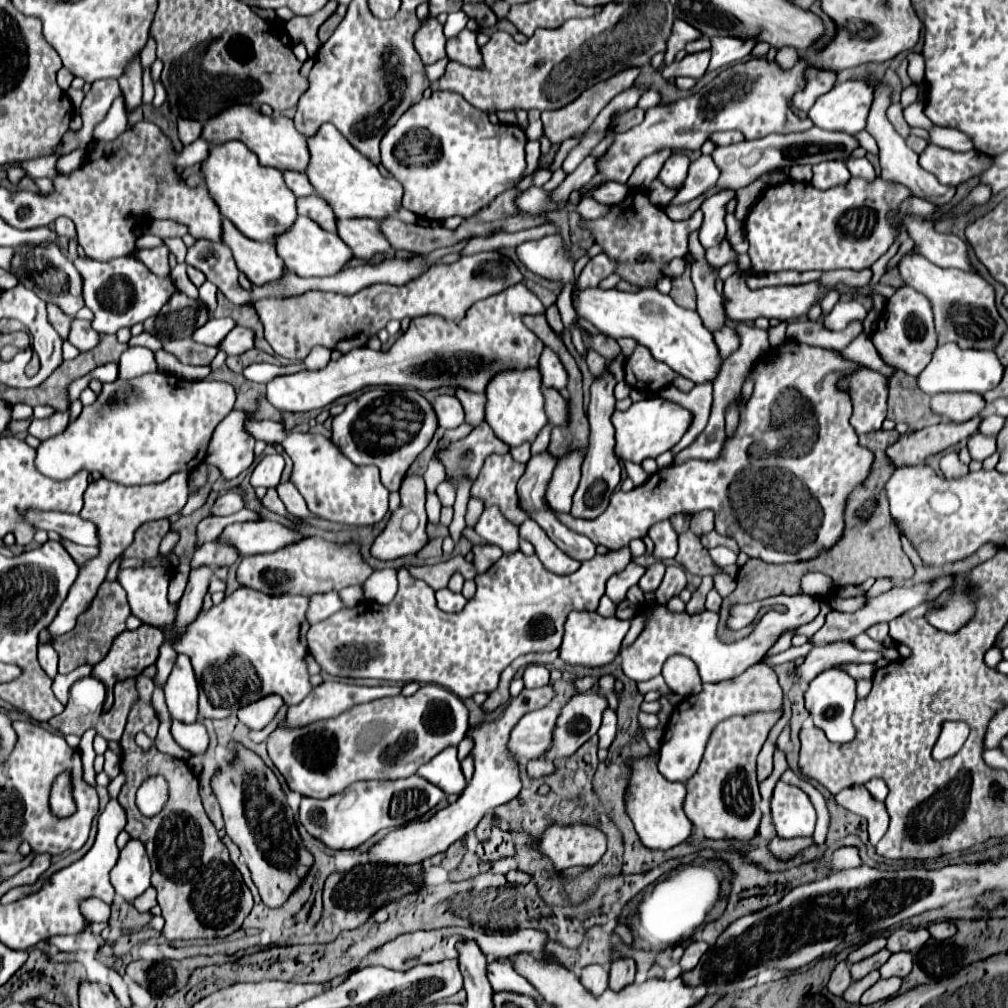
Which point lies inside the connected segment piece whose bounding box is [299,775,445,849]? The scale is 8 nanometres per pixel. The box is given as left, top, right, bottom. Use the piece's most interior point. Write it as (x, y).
(343, 821)

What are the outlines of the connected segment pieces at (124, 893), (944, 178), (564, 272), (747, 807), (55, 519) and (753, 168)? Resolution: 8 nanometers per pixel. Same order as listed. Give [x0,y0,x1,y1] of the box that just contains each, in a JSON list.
[[109,841,151,903],[923,145,993,183],[517,235,573,285],[685,713,783,839],[29,513,97,547],[713,127,859,189]]

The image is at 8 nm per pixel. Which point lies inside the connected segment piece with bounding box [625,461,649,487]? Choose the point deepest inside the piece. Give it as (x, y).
(636, 474)

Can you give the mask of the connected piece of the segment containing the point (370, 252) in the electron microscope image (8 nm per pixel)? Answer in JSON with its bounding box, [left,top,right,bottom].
[337,217,395,259]

